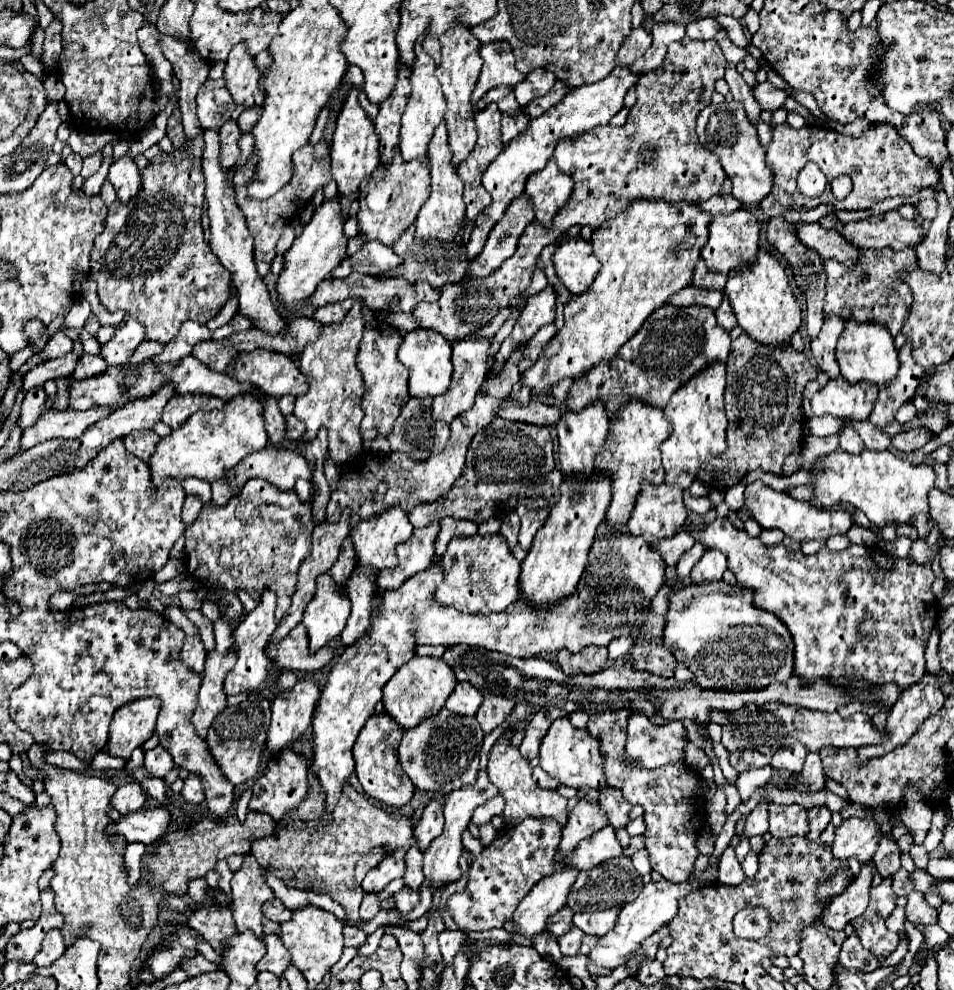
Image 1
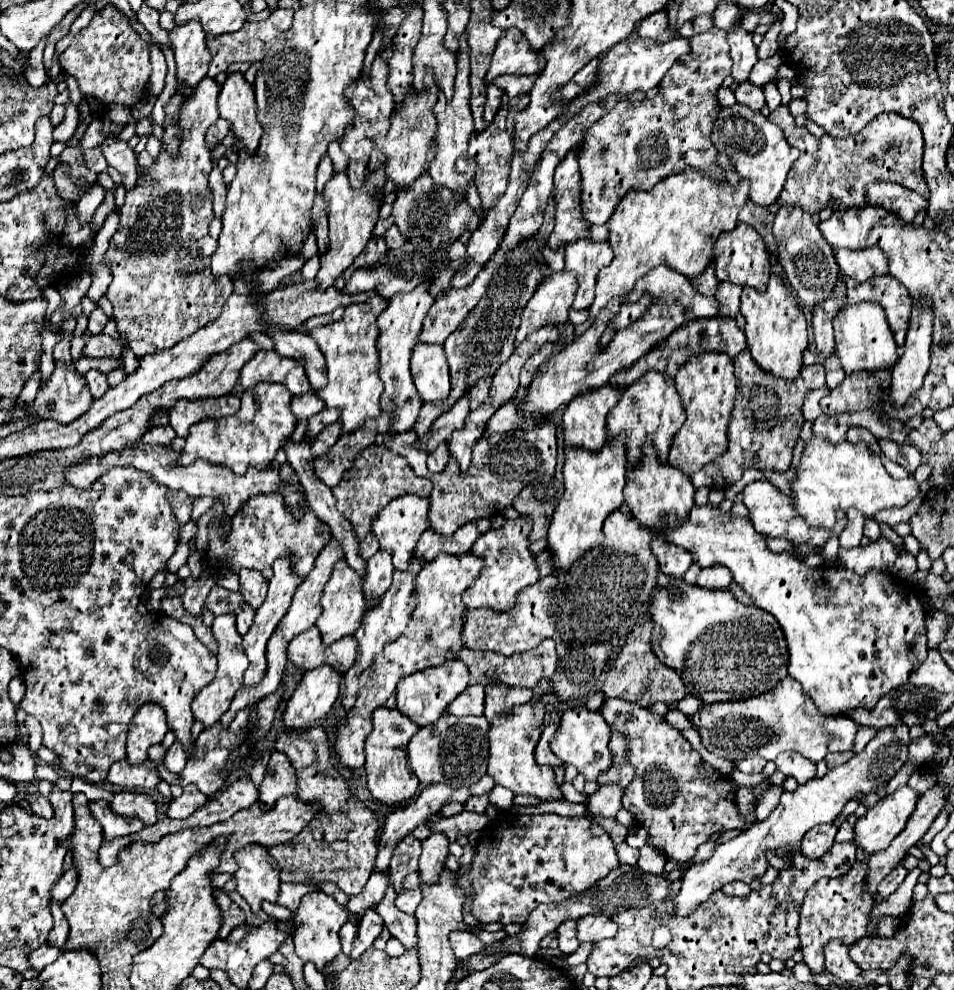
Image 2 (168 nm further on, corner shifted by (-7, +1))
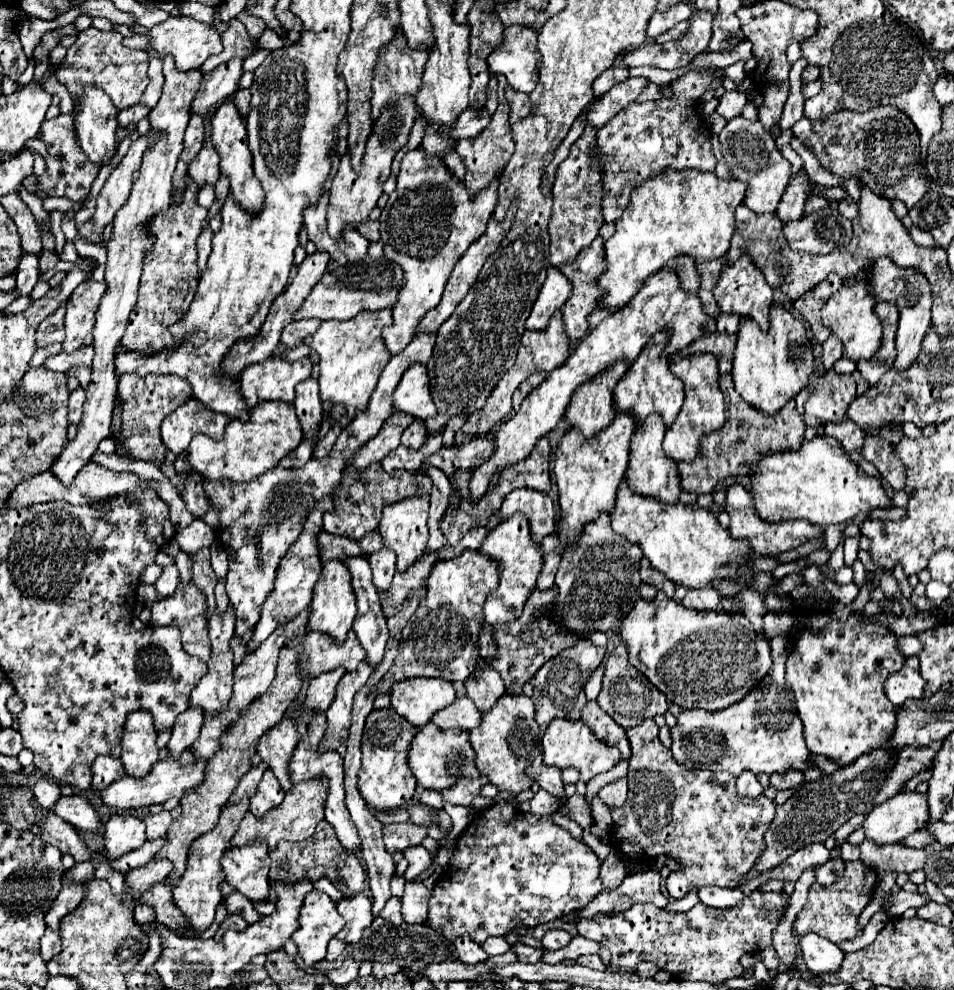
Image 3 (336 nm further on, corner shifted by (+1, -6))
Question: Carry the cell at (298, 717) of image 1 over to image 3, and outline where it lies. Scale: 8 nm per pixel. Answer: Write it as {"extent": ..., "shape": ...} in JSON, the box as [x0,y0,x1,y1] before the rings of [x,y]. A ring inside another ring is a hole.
{"extent":[302,668,346,712],"shape":[[[336,668],[332,672],[324,672],[324,674],[312,678],[310,688],[306,692],[306,700],[302,704],[302,710],[304,712],[310,712],[310,710],[326,712],[326,708],[334,700],[334,688],[344,672],[346,672],[344,668]]]}

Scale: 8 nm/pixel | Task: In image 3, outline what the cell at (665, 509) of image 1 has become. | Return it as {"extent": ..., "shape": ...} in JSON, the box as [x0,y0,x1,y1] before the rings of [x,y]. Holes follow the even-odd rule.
{"extent":[626,414,682,504],"shape":[[[656,414],[648,416],[648,420],[644,420],[644,424],[640,424],[640,428],[636,428],[632,442],[630,442],[630,460],[628,460],[628,470],[626,470],[626,482],[632,488],[632,492],[636,492],[640,496],[648,496],[648,498],[656,498],[660,502],[674,504],[674,502],[678,502],[682,488],[680,488],[680,474],[678,474],[676,464],[672,460],[668,460],[662,450],[664,432],[666,432],[664,422]]]}

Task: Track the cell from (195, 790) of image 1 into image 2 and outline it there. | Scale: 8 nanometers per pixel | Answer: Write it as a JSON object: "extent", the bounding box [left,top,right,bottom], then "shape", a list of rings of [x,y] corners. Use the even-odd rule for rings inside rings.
{"extent":[166,785,208,819],"shape":[[[188,785],[188,787],[184,787],[184,793],[178,799],[170,799],[166,817],[168,819],[188,819],[206,801],[208,801],[208,797],[202,795],[196,785]]]}

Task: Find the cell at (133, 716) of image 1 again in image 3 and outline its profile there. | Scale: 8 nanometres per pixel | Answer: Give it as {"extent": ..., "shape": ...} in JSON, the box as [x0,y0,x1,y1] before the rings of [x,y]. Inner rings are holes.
{"extent":[122,710,158,776],"shape":[[[146,710],[130,712],[124,724],[122,736],[122,764],[128,776],[146,776],[152,764],[158,760],[156,730],[152,724],[152,714]]]}

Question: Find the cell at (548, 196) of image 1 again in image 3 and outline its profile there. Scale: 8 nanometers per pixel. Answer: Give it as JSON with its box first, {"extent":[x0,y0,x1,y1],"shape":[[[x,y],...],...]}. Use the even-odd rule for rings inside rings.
{"extent":[548,132,604,264],"shape":[[[584,132],[570,148],[570,156],[558,166],[556,182],[554,182],[554,208],[552,218],[548,224],[550,234],[550,264],[570,264],[576,260],[580,250],[588,246],[596,236],[600,226],[604,224],[600,220],[600,160],[598,156],[592,156],[592,150],[596,148],[596,132]]]}

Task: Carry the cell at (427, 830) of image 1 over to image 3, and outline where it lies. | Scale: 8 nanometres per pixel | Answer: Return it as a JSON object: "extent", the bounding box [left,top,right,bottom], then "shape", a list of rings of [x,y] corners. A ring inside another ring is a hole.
{"extent":[402,880,432,924],"shape":[[[408,880],[402,896],[402,916],[408,924],[422,924],[428,916],[428,902],[432,892],[424,886],[424,882]]]}

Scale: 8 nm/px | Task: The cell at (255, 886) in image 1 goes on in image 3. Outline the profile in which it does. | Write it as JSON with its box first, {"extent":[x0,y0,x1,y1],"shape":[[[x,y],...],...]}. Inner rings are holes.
{"extent":[222,844,270,902],"shape":[[[266,844],[230,848],[222,856],[226,882],[252,902],[266,902],[270,894],[270,856]]]}

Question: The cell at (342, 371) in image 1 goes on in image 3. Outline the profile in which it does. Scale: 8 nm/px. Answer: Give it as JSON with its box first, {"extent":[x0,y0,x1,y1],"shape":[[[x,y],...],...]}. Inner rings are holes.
{"extent":[304,310,392,418],"shape":[[[392,310],[384,312],[360,312],[352,320],[328,320],[322,322],[318,332],[310,334],[304,344],[320,356],[320,398],[332,404],[344,404],[348,418],[356,412],[364,412],[370,394],[376,388],[376,380],[390,360],[390,354],[382,342],[382,328],[392,322]]]}

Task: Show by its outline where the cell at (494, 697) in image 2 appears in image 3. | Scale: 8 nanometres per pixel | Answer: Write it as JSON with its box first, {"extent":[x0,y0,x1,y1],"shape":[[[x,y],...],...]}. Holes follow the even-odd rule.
{"extent":[466,668,506,714],"shape":[[[478,668],[476,680],[466,680],[466,690],[468,698],[476,704],[476,708],[482,714],[488,712],[488,708],[492,708],[496,700],[506,692],[500,674],[492,668]]]}

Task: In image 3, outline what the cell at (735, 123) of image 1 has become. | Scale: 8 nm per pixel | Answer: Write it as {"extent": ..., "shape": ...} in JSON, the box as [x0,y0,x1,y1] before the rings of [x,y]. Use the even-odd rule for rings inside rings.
{"extent":[718,116,790,214],"shape":[[[736,116],[734,120],[726,122],[722,132],[718,134],[718,140],[730,174],[736,180],[744,180],[748,184],[744,204],[756,214],[774,212],[790,178],[790,162],[776,148],[772,134],[766,132],[758,120],[746,120],[742,116]]]}

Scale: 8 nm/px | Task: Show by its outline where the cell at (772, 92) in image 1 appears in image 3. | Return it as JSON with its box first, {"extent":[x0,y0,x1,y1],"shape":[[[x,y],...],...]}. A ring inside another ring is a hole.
{"extent":[718,90,746,120],"shape":[[[730,90],[730,92],[724,92],[724,96],[720,98],[720,104],[718,104],[718,112],[726,118],[726,120],[732,120],[736,116],[742,114],[742,108],[746,104],[746,96],[736,92],[736,90]]]}

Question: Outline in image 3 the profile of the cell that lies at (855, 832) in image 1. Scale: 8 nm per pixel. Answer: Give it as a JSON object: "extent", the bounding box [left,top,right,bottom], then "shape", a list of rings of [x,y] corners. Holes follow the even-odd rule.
{"extent":[862,792,928,846],"shape":[[[900,792],[892,796],[878,804],[864,820],[862,828],[866,838],[878,846],[904,840],[908,834],[920,830],[920,824],[928,820],[926,804],[924,794],[918,792]]]}

